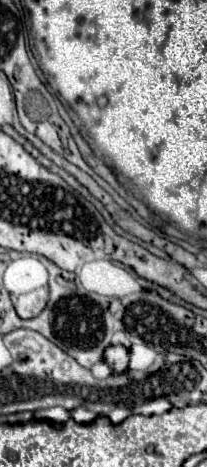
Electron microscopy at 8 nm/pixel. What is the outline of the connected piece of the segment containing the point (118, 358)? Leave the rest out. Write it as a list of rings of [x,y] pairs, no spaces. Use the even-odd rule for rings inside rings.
[[[109,346],[105,350],[105,362],[109,364],[109,368],[115,374],[123,374],[127,370],[127,362],[129,362],[129,352],[125,346]]]

